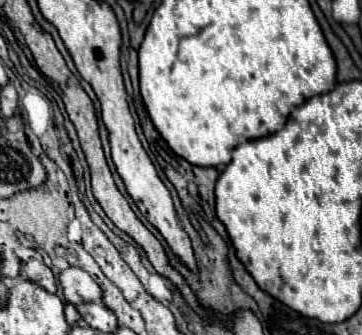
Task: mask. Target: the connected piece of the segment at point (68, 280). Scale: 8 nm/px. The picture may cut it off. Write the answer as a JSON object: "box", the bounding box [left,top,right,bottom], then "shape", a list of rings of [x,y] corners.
{"box":[59,266,103,306],"shape":[[[69,266],[67,270],[61,272],[59,280],[61,280],[61,288],[63,288],[65,300],[71,302],[73,306],[99,302],[103,298],[101,286],[81,268]]]}

